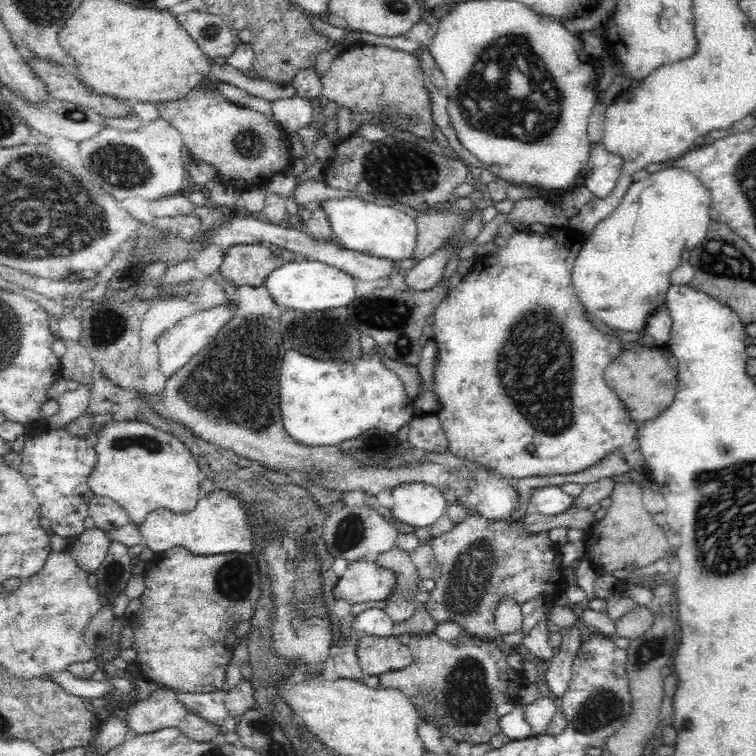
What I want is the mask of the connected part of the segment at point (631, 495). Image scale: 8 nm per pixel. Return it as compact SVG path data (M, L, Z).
M620 483L612 491L612 504L605 516L597 520L587 532L585 557L600 574L610 575L615 570L628 567L643 568L657 560L668 559L671 545L670 532L666 526L656 524L652 513L645 510L643 488L645 484Z

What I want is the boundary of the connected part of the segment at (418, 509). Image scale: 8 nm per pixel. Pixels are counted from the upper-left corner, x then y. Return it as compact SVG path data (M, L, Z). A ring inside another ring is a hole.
M425 482L398 484L392 489L392 496L392 514L400 522L416 528L430 528L447 513L448 504L443 492Z

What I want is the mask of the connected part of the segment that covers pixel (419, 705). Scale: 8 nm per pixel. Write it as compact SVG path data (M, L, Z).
M408 632L397 637L402 644L411 650L412 664L406 668L381 675L379 688L400 690L413 702L421 718L434 722L434 726L447 733L449 738L455 742L461 743L466 740L472 744L480 744L480 742L489 742L495 734L501 732L500 716L496 715L496 707L505 702L518 704L518 698L513 690L510 692L513 700L508 701L506 690L502 690L504 686L500 680L497 660L502 655L507 658L508 654L500 651L494 640L482 639L469 633L454 642L443 641L435 632Z

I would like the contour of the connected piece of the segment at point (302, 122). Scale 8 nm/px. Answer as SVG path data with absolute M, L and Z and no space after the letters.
M294 96L273 102L274 120L281 131L286 134L308 127L313 117L315 103Z

